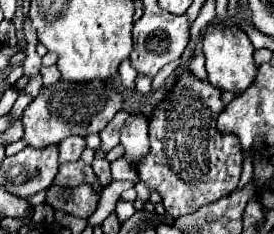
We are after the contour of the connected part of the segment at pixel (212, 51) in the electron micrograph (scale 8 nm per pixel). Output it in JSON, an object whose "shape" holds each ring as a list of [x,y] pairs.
{"shape":[[[211,23],[211,25],[207,25],[201,43],[203,43],[207,79],[213,87],[217,87],[221,91],[243,93],[253,83],[253,79],[257,75],[257,67],[253,63],[253,51],[255,49],[253,49],[249,37],[237,25]]]}

